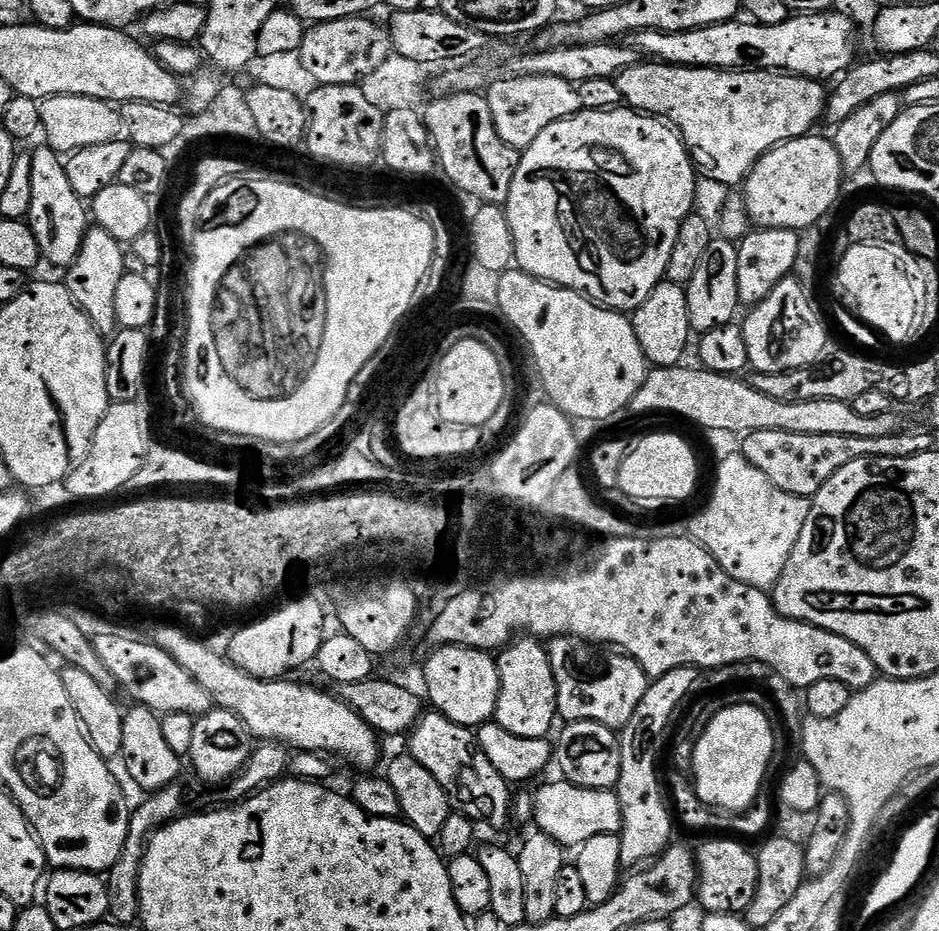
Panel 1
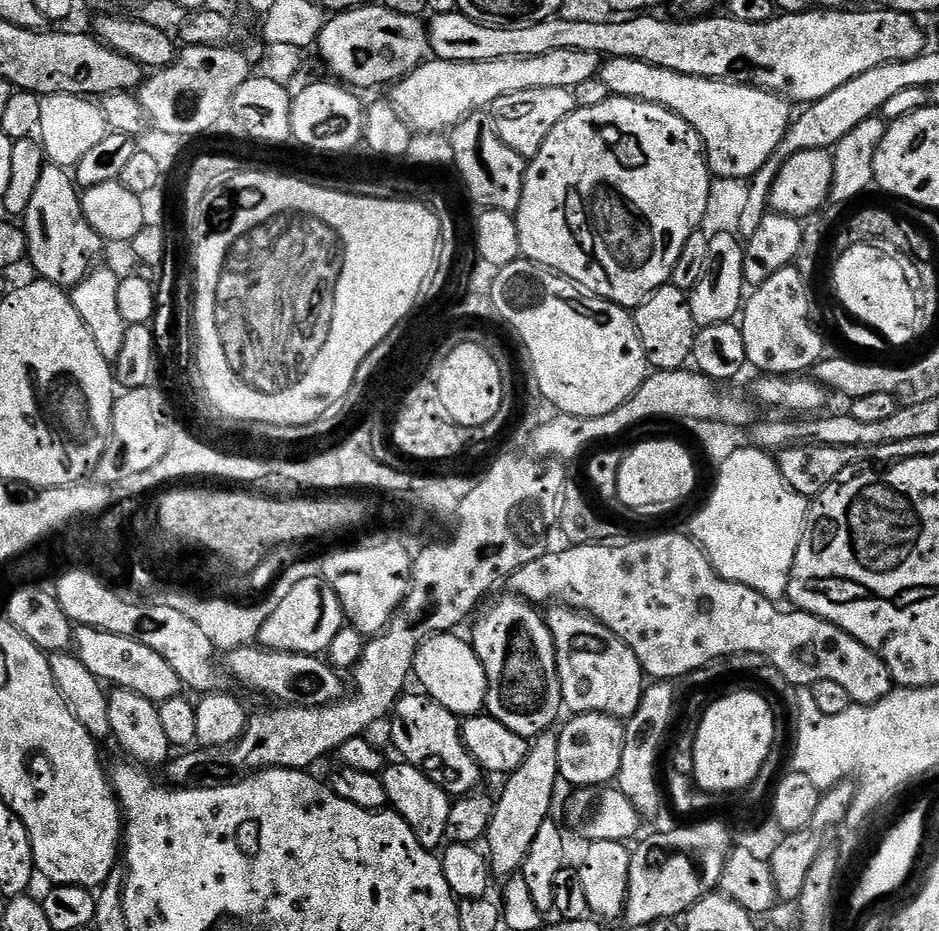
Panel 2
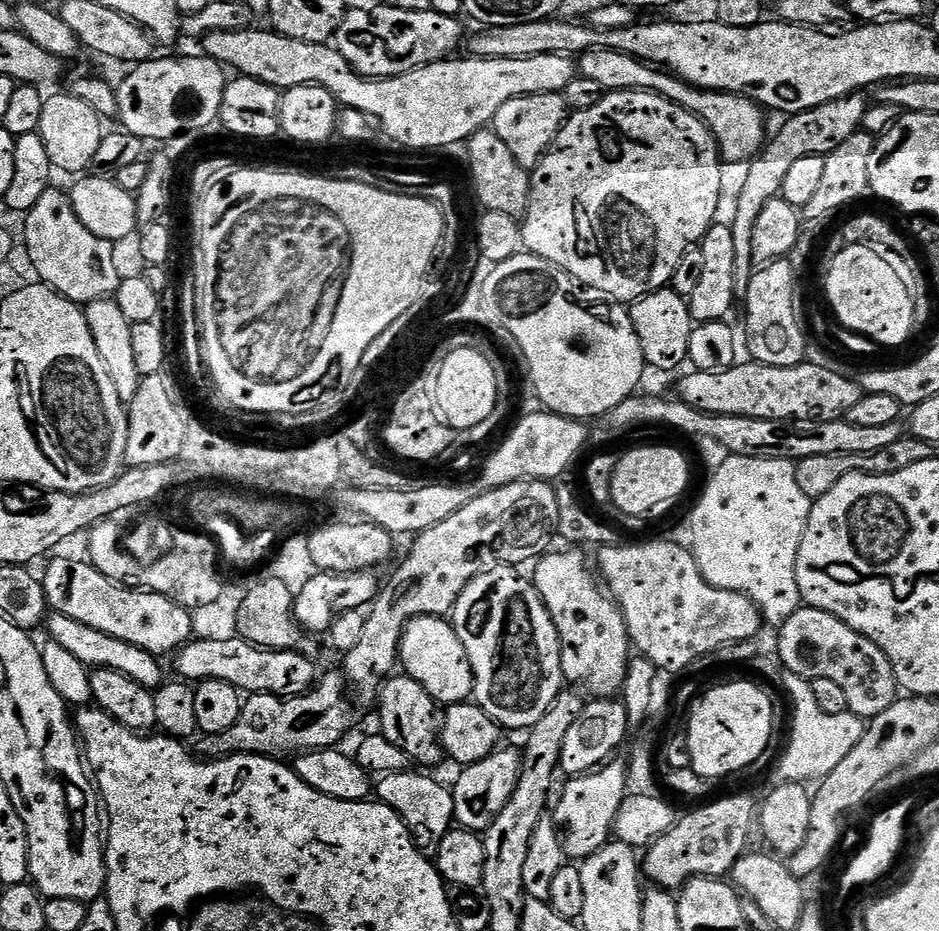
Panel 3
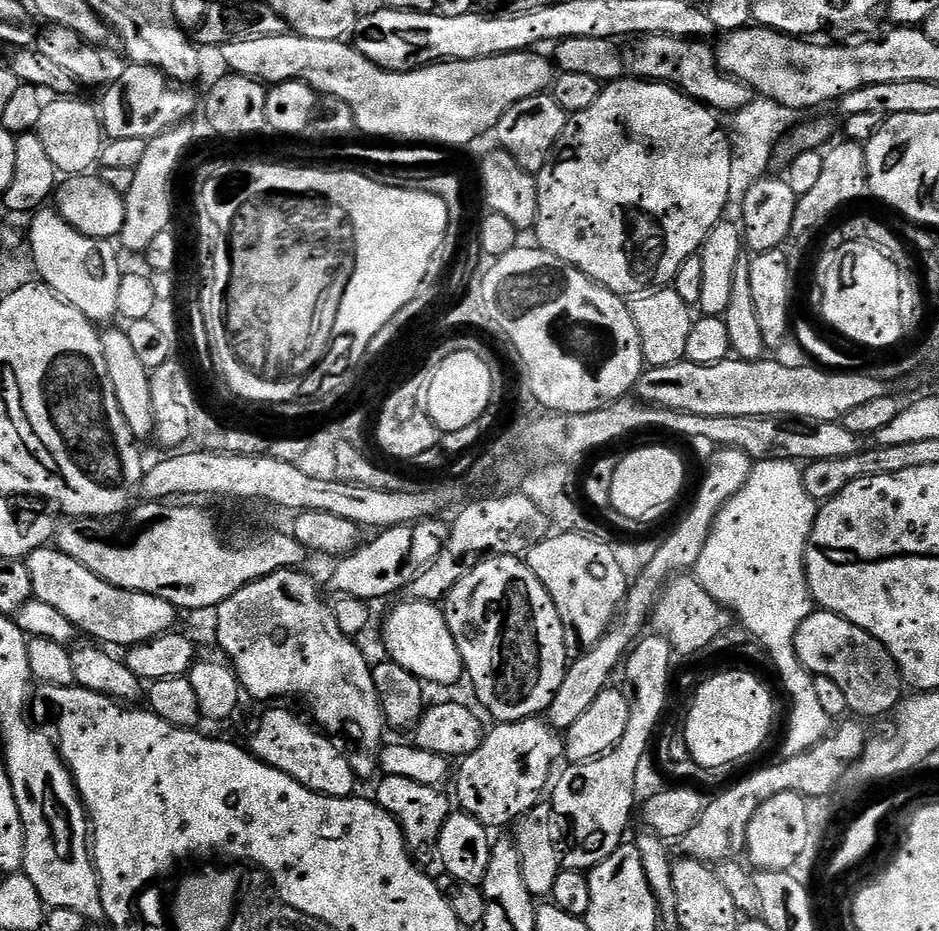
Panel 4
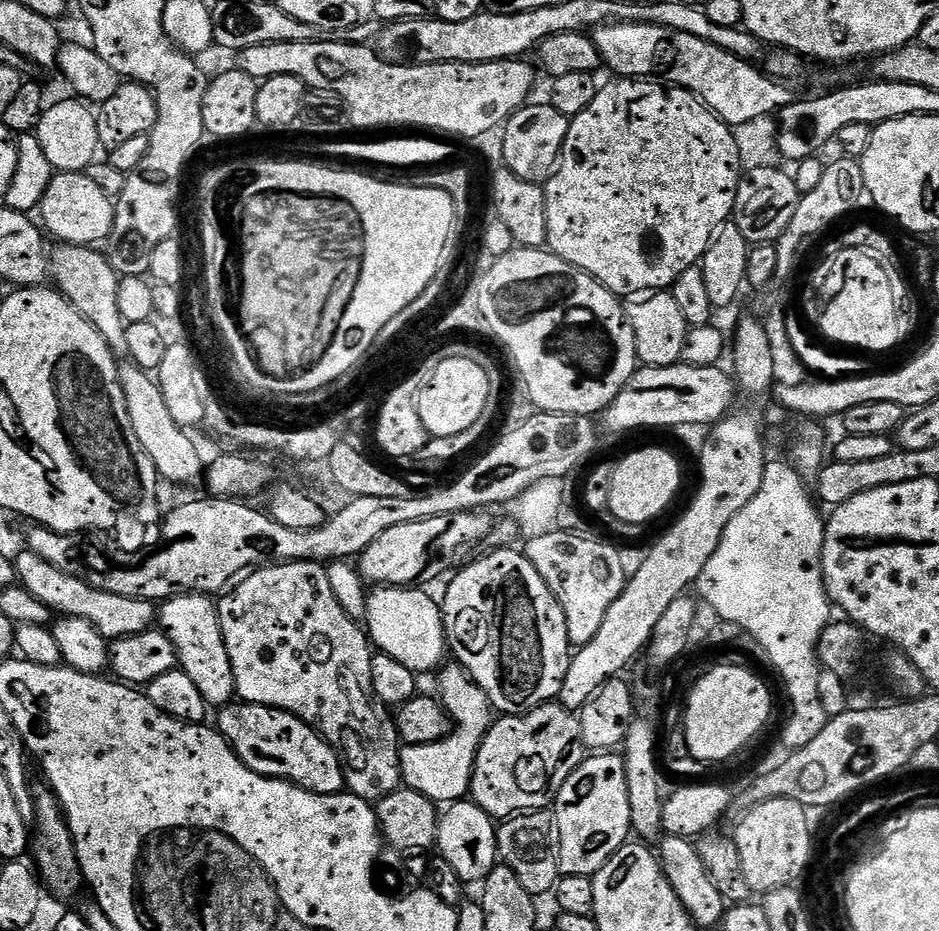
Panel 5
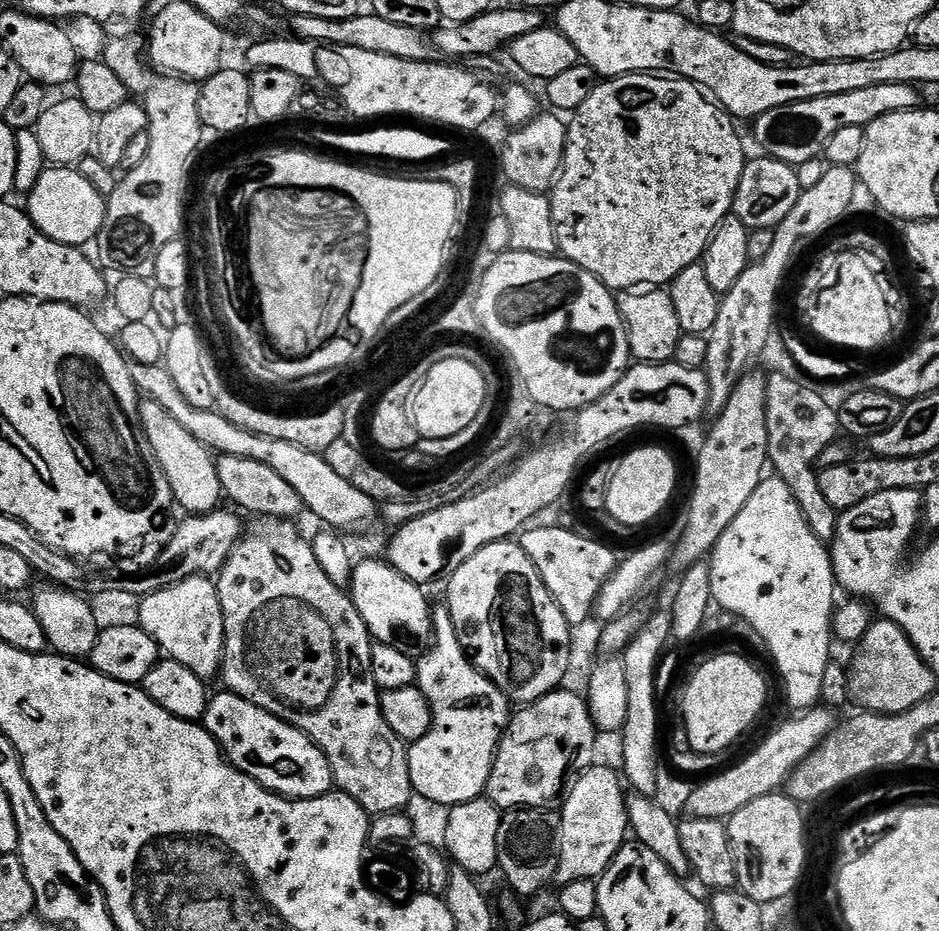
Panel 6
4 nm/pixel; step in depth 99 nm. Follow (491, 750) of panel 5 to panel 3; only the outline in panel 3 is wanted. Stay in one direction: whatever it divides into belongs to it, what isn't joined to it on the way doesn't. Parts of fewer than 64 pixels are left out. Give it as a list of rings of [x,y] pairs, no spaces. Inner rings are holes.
[[[501,746],[495,752],[478,762],[467,765],[464,772],[451,785],[454,798],[454,820],[461,828],[470,832],[483,834],[488,827],[502,814],[502,810],[510,802],[514,790],[520,781],[520,773],[524,771],[524,758],[521,749]]]

